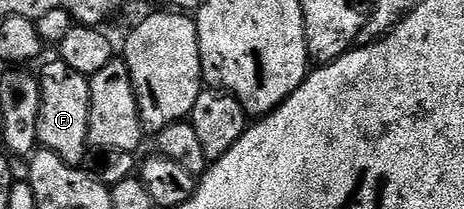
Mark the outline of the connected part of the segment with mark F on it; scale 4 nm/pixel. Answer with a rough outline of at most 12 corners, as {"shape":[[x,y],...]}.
{"shape":[[55,57],[37,71],[38,146],[79,167],[91,81]]}

